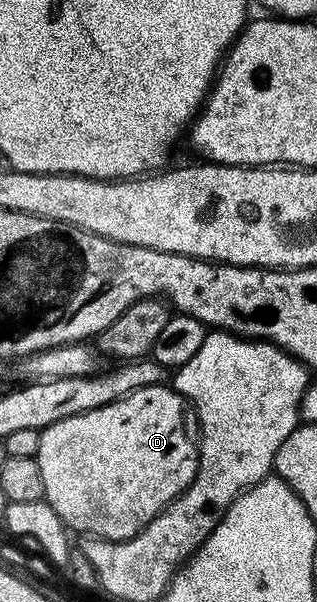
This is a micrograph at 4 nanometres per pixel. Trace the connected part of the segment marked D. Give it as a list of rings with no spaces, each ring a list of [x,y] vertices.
[[[166,384],[145,386],[112,404],[108,404],[104,408],[96,408],[92,412],[84,412],[80,416],[72,416],[68,420],[60,420],[56,424],[52,424],[47,430],[41,431],[41,435],[37,460],[40,464],[40,472],[44,475],[45,501],[49,502],[50,507],[58,513],[65,526],[71,531],[79,530],[82,536],[105,538],[112,542],[122,542],[126,538],[135,538],[169,502],[179,498],[189,488],[198,471],[198,444],[200,438],[196,433],[191,411],[188,409],[186,399],[177,390]]]

